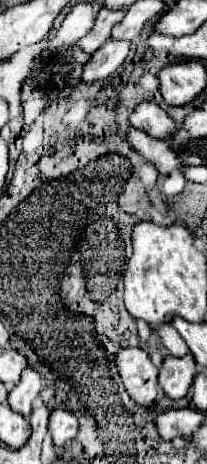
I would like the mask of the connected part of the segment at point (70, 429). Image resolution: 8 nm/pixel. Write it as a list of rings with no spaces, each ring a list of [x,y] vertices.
[[[53,410],[49,416],[49,430],[55,446],[63,446],[67,440],[73,440],[79,432],[79,420],[69,410]]]

